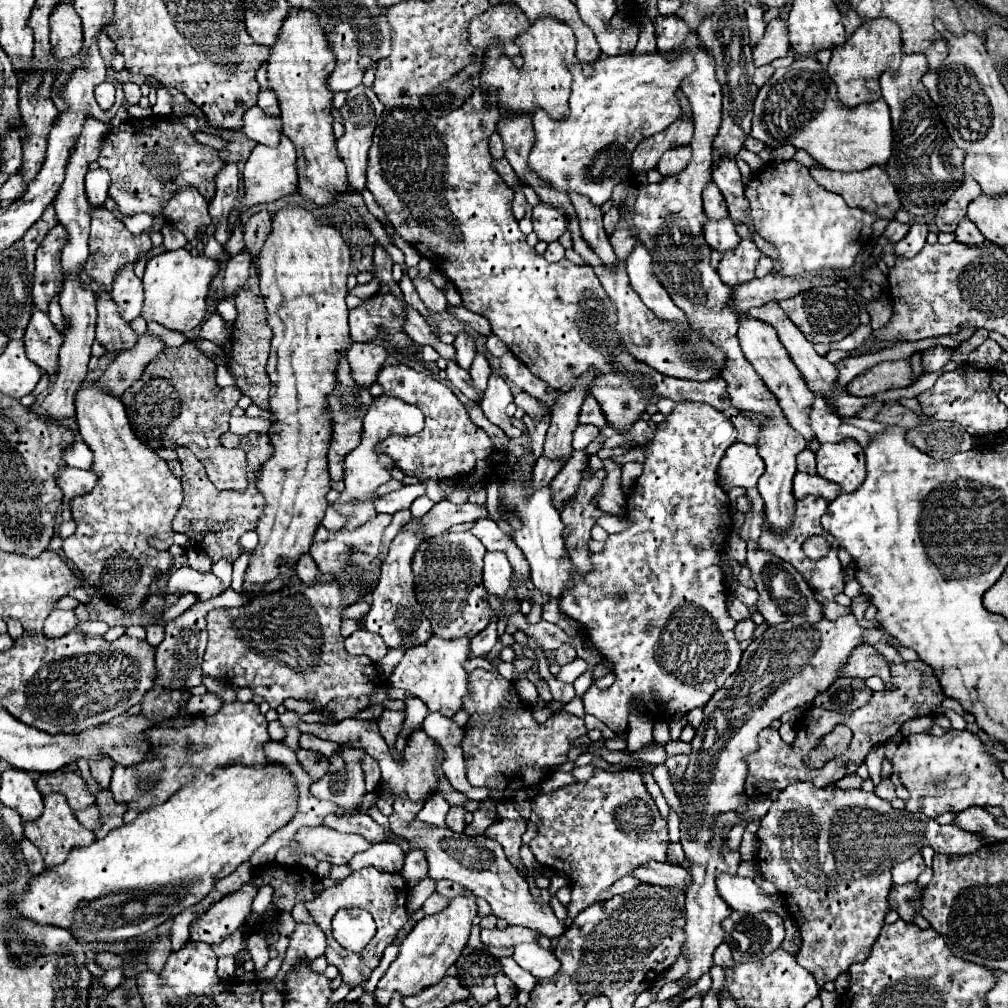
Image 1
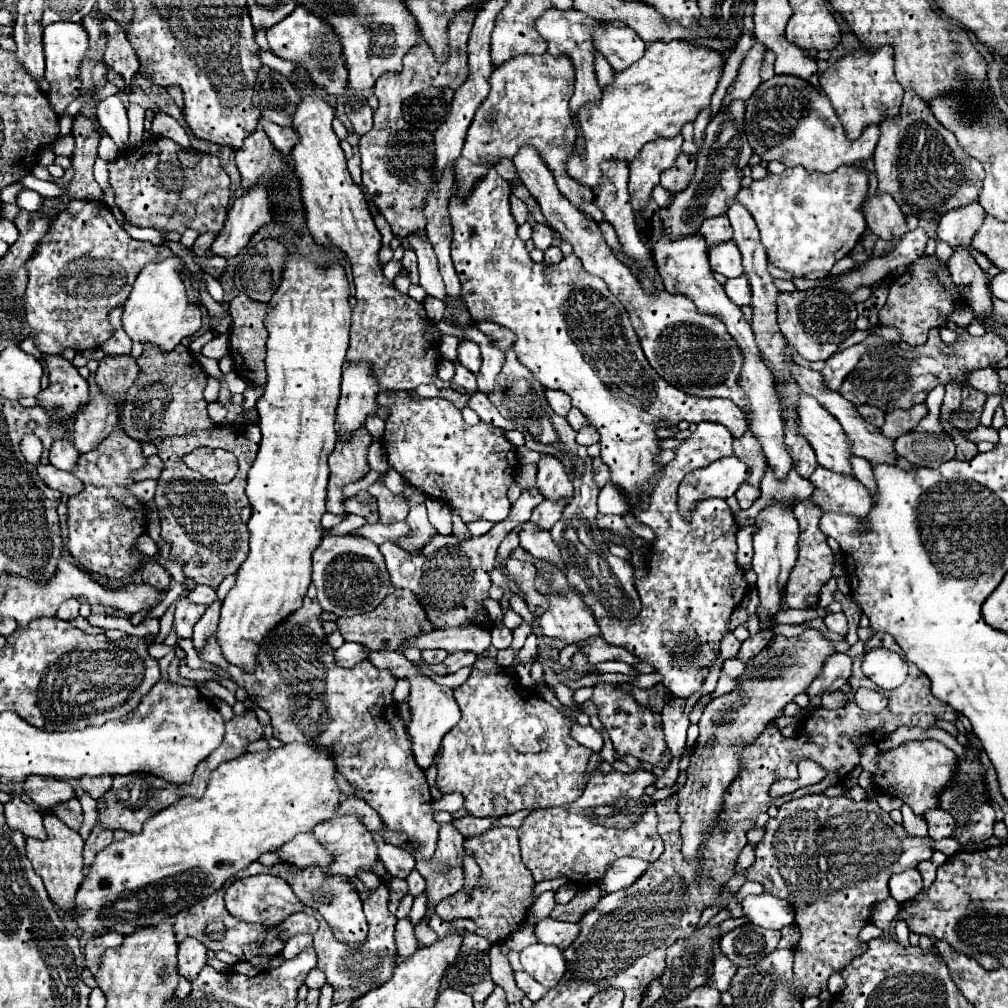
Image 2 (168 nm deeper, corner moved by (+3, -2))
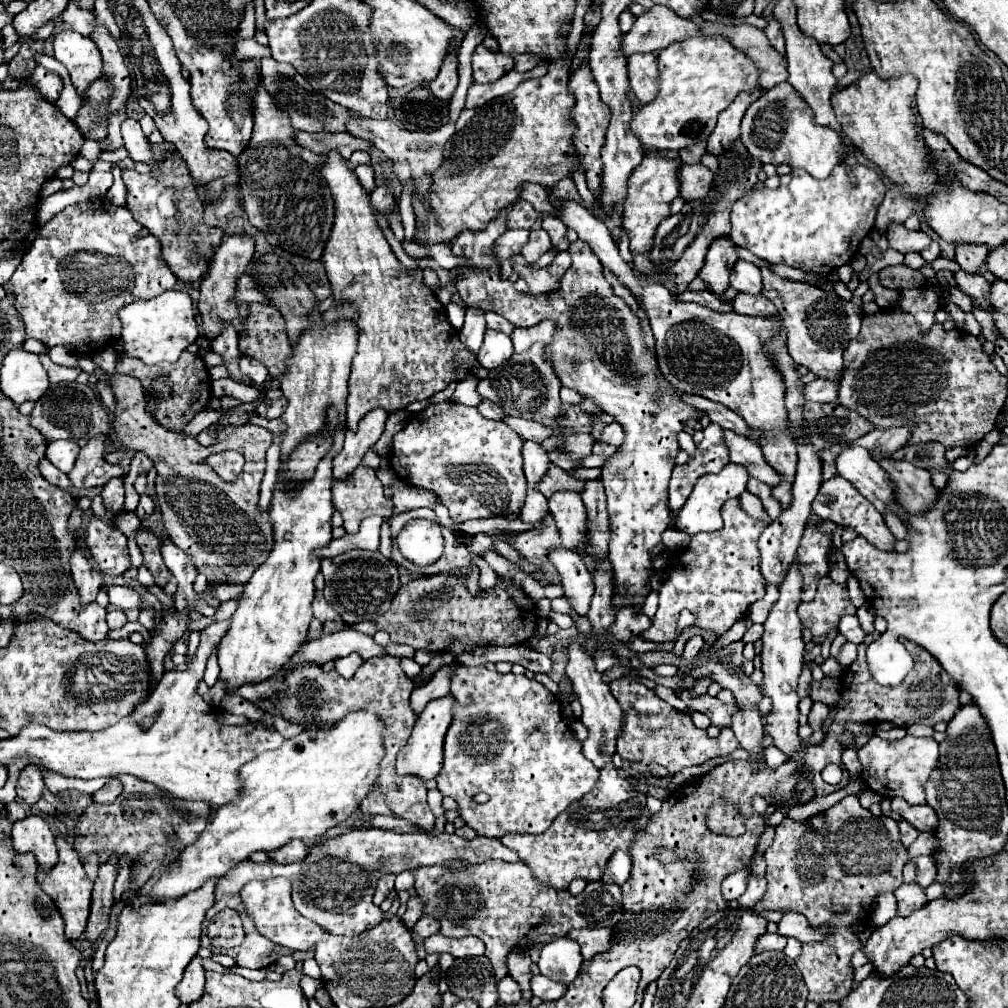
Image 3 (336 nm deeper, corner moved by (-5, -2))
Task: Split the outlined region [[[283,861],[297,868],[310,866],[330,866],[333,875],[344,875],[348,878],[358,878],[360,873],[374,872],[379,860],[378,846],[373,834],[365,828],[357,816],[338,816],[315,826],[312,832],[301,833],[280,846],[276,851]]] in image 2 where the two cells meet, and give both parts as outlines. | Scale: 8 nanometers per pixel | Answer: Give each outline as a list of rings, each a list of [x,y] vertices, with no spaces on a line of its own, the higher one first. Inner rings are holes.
[[[338,816],[326,820],[315,826],[312,830],[315,839],[320,841],[333,862],[330,865],[330,873],[333,875],[344,875],[348,878],[358,878],[360,873],[374,872],[376,862],[379,860],[378,846],[373,839],[373,834],[365,828],[357,816]]]
[[[313,832],[301,833],[280,846],[276,851],[277,856],[283,861],[297,868],[310,866],[330,866],[333,858],[328,851],[315,839]]]

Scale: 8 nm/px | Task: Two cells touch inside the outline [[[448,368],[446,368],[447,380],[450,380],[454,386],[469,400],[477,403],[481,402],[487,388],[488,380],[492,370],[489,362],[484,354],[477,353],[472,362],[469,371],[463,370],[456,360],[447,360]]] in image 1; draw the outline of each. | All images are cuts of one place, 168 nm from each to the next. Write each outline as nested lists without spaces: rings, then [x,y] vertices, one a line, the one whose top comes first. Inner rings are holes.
[[[477,353],[477,356],[474,357],[472,362],[472,367],[469,370],[470,377],[473,380],[473,386],[476,388],[477,393],[479,393],[479,399],[477,403],[481,402],[484,397],[485,389],[487,388],[488,380],[490,374],[492,373],[489,362],[484,354]]]
[[[447,360],[448,368],[446,368],[447,380],[450,380],[454,386],[464,395],[469,398],[469,400],[477,401],[479,399],[479,393],[477,393],[476,388],[473,386],[472,377],[470,377],[469,371],[463,370],[456,362],[456,360]]]

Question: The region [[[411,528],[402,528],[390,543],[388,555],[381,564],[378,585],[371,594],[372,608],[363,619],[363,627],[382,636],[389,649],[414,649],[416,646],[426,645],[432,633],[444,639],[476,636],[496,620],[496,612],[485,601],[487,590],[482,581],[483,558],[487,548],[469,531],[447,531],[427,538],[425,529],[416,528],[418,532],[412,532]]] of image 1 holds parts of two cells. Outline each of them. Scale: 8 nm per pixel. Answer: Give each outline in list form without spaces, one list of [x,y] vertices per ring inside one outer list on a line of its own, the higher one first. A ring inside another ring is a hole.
[[[412,527],[402,528],[390,543],[388,555],[381,564],[381,574],[378,585],[371,594],[370,612],[363,619],[363,627],[372,633],[382,636],[387,648],[414,649],[416,646],[426,645],[431,638],[433,630],[428,618],[422,613],[422,607],[416,600],[414,591],[414,574],[412,560],[416,555],[416,549],[425,536],[425,529],[416,528],[418,532],[412,532]]]
[[[469,531],[444,532],[439,536],[424,539],[416,549],[416,555],[412,560],[416,600],[420,603],[422,613],[428,618],[433,634],[436,636],[444,639],[455,639],[465,635],[474,637],[490,622],[496,620],[496,612],[485,601],[487,590],[482,581],[483,558],[486,552],[487,548],[484,544]]]

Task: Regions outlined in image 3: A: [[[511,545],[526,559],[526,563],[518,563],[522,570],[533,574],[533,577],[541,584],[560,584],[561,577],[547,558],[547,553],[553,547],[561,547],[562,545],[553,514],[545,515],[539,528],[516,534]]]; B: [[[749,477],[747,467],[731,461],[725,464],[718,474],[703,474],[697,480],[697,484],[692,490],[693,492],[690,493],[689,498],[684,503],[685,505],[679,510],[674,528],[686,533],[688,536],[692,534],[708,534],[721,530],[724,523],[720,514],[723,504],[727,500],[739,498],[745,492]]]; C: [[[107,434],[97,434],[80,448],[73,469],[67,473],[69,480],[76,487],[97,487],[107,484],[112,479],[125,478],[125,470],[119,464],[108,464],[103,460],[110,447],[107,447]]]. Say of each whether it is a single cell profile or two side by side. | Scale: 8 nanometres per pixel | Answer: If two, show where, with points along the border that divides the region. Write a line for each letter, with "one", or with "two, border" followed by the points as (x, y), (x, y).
A: one
B: one
C: one

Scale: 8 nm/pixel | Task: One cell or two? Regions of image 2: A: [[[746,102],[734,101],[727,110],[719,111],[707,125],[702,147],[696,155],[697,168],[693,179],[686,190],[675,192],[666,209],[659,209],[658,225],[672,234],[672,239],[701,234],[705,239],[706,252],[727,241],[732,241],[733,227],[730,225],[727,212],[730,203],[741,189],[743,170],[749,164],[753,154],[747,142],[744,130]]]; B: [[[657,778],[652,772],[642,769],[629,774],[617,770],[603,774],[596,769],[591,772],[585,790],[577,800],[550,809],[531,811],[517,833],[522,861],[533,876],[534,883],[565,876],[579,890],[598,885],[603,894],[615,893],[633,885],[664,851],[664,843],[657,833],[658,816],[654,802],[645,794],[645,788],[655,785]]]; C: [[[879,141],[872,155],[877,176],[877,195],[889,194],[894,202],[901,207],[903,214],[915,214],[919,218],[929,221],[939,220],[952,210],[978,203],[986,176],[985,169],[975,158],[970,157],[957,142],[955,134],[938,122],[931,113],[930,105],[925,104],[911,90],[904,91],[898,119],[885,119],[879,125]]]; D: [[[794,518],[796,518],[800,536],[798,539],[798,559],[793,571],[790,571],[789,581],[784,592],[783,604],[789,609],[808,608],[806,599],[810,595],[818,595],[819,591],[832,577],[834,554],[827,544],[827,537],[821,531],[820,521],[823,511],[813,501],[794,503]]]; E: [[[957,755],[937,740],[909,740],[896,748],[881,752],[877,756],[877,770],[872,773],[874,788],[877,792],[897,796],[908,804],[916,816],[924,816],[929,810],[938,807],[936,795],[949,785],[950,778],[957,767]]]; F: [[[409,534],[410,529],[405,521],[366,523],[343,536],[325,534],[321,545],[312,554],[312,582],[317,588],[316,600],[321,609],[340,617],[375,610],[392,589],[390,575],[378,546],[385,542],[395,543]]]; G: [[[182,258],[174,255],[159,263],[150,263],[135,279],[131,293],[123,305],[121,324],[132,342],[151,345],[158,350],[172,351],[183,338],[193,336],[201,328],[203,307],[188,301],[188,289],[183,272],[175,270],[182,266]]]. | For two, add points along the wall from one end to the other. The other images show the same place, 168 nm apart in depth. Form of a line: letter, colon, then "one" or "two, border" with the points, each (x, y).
A: two, border (725, 215), (721, 214), (706, 218), (701, 223), (698, 229), (699, 232)
B: two, border (649, 863), (639, 856), (618, 857), (605, 870), (603, 876), (597, 882), (598, 884)
C: one
D: one
E: one
F: two, border (349, 534), (367, 538), (377, 547)
G: one

